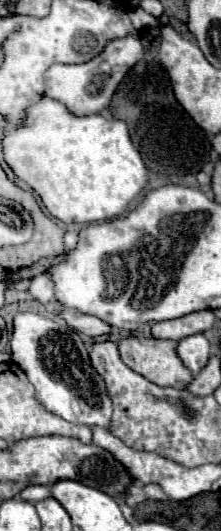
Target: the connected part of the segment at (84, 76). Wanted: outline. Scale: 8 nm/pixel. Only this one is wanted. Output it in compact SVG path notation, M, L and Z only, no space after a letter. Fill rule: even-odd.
M139 36L111 40L99 56L95 56L93 60L89 60L85 64L51 66L45 74L45 84L47 84L45 96L63 102L67 106L67 110L71 110L71 114L75 114L75 116L97 114L109 106L115 88L119 86L123 76L131 70L131 66L135 66L143 58L143 54L145 54L145 48L143 48Z

